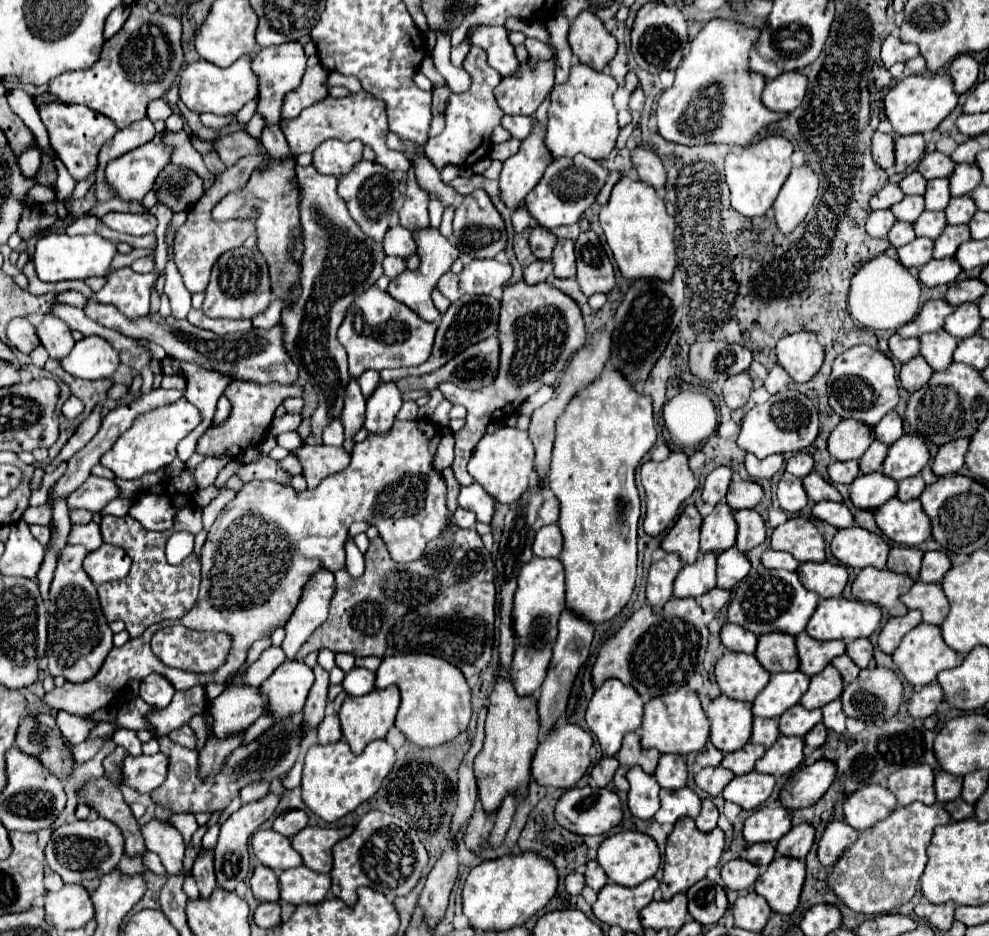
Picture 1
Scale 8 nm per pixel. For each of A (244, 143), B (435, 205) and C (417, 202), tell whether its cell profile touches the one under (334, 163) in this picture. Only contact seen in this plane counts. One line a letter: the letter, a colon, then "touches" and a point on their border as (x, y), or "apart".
A: apart
B: apart
C: apart

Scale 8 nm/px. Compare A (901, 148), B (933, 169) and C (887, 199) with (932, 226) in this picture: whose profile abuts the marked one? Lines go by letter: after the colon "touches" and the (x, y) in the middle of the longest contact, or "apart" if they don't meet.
A: apart
B: apart
C: apart

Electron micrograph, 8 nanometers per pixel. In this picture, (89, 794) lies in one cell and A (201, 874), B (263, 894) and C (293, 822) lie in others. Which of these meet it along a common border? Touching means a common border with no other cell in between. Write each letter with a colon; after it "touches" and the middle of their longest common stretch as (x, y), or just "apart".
A: apart
B: apart
C: apart

